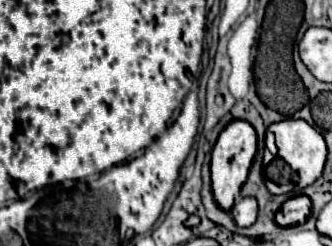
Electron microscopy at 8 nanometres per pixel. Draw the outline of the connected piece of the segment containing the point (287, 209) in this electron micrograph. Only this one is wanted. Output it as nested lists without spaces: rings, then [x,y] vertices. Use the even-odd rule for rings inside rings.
[[[295,195],[291,199],[287,199],[281,209],[275,215],[275,221],[281,227],[291,227],[291,225],[299,225],[305,223],[307,217],[311,213],[311,203],[307,195]]]

